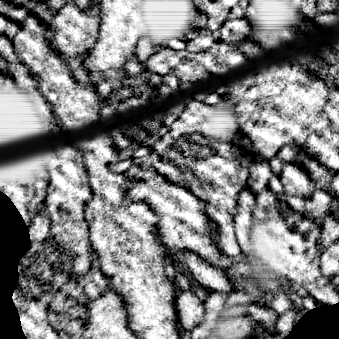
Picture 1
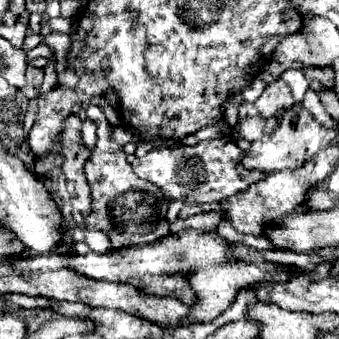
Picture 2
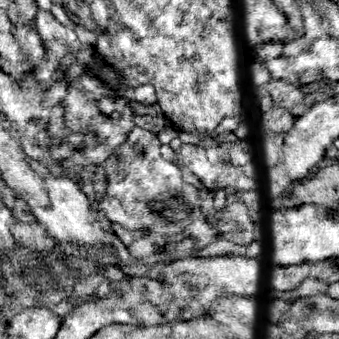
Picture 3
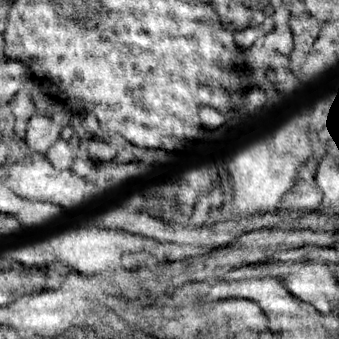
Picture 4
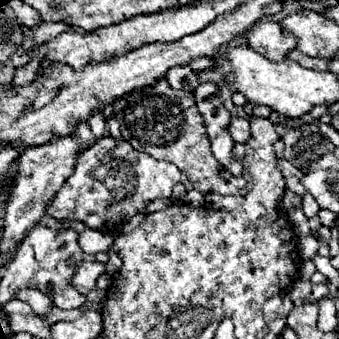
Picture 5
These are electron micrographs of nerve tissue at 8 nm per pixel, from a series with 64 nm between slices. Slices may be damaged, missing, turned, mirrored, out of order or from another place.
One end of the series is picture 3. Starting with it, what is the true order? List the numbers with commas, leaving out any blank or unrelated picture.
3, 4, 2, 5, 1

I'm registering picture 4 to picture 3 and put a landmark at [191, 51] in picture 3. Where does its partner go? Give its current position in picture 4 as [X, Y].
[140, 65]

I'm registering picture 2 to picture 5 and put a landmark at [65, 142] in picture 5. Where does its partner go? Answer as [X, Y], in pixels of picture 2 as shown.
[221, 223]

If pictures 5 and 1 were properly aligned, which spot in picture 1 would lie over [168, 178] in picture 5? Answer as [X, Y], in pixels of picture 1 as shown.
[195, 107]

